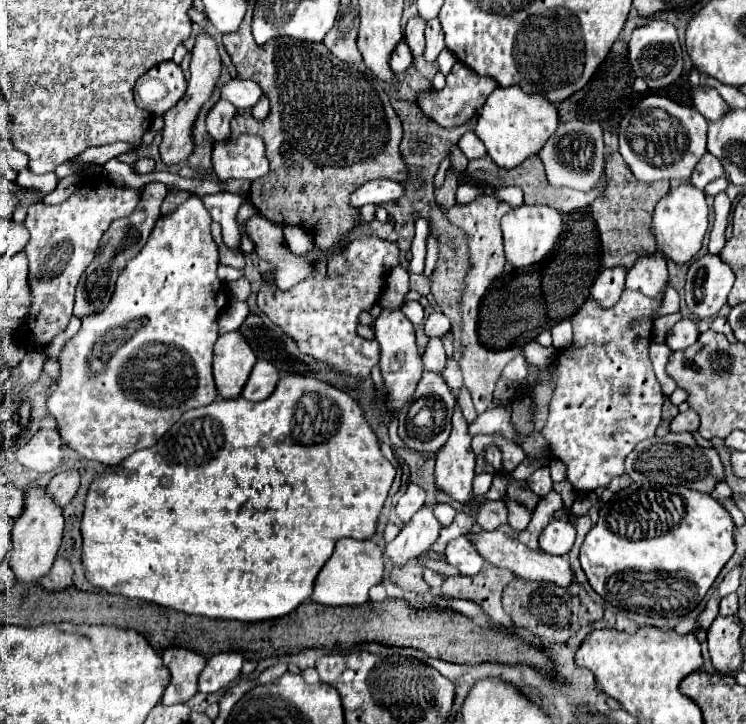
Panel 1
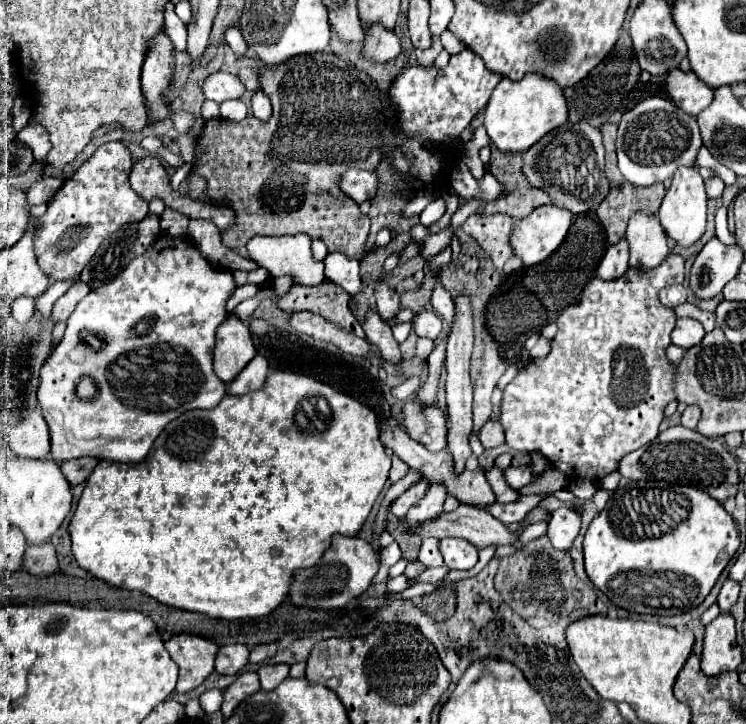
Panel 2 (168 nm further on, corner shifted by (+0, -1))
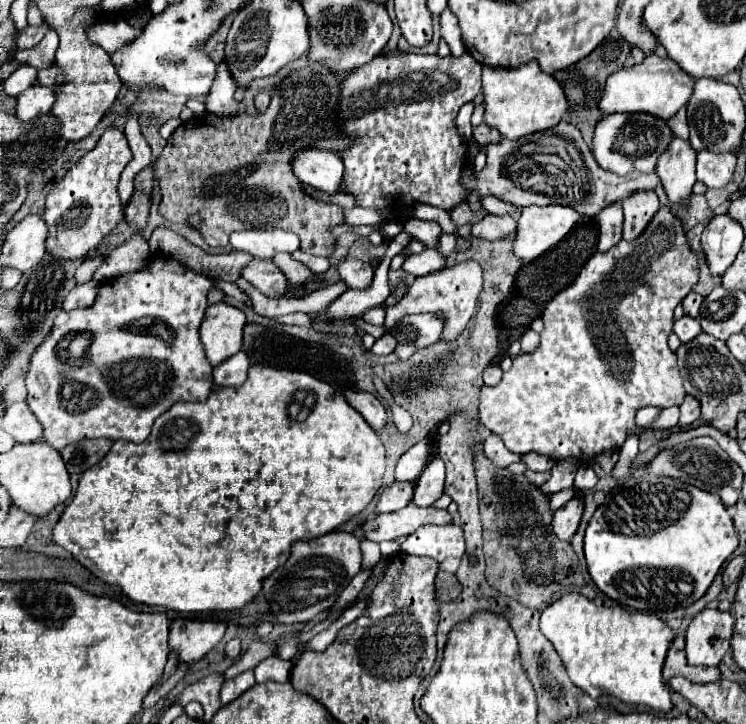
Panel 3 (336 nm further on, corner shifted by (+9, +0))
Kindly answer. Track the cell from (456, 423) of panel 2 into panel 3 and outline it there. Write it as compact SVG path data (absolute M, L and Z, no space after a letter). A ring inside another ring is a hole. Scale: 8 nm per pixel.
M469 260L469 262L461 262L457 266L421 276L415 280L415 284L409 288L409 292L393 306L387 306L387 318L385 318L385 332L389 332L389 328L393 326L395 320L399 320L405 314L415 314L415 312L435 312L443 318L443 334L441 340L443 342L455 342L459 338L459 334L465 330L469 318L475 314L475 304L477 304L477 296L481 290L481 270L479 264Z

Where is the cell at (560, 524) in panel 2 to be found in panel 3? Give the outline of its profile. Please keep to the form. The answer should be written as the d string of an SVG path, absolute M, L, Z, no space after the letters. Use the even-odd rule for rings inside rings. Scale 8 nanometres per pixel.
M579 498L569 500L565 506L561 506L559 510L553 512L553 520L551 520L553 534L559 540L567 540L569 542L573 538L577 526L579 526L581 514L583 514L583 502Z

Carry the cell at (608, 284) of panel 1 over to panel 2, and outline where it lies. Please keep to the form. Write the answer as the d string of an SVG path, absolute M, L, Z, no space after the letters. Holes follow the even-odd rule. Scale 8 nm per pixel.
M622 237L618 243L610 245L604 259L600 261L596 273L602 279L618 279L628 269L628 241Z

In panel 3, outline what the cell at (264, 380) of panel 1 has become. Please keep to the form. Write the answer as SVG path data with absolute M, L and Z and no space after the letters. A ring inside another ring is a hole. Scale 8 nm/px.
M239 352L213 368L213 380L217 386L241 386L247 380L249 358L245 352Z

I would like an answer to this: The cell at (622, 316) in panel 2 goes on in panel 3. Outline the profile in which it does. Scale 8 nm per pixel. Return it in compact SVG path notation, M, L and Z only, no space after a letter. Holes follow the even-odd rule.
M665 206L659 210L659 214L655 214L655 220L651 222L651 226L647 226L647 232L643 232L635 242L619 242L611 252L607 254L593 254L589 258L589 262L579 270L577 278L573 280L573 284L565 290L561 290L545 308L543 312L543 322L545 328L541 332L541 344L535 352L531 354L521 354L513 358L513 366L511 370L507 370L501 378L501 382L497 386L483 386L481 390L481 404L479 404L479 418L481 424L485 428L489 428L491 432L499 434L505 442L505 446L515 452L515 454L527 454L527 452L537 452L543 454L555 462L571 458L581 466L587 466L593 458L597 458L599 454L607 452L607 450L617 450L625 444L627 436L631 432L639 432L639 426L635 424L635 412L643 406L679 406L685 398L685 390L681 384L681 376L677 370L677 358L675 354L669 350L667 346L667 338L673 332L673 310L677 304L681 304L681 300L691 292L691 286L697 282L699 272L697 272L697 258L695 254L689 250L685 232L681 222L671 214L671 210L667 210Z

